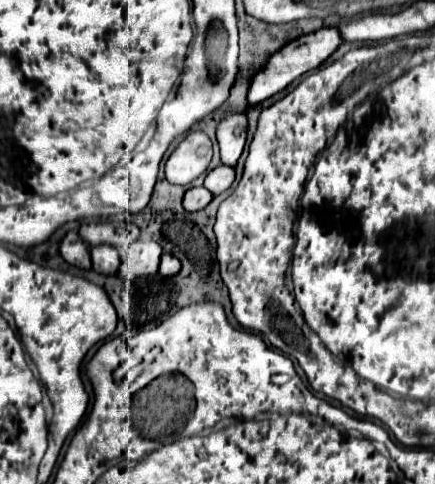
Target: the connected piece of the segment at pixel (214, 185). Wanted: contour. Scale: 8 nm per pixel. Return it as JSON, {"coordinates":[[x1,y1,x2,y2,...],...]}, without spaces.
{"coordinates":[[220,164,216,166,214,170,210,170,206,174,206,180,204,180,204,188,212,194,212,196,218,196,222,194,224,190,228,190,234,182,234,168,226,166,226,164]]}

